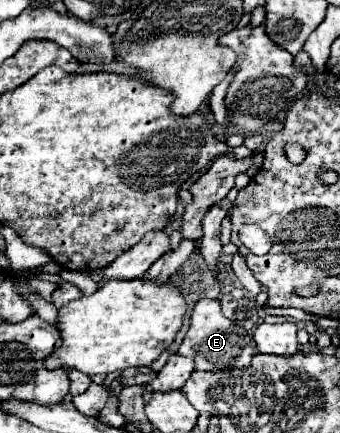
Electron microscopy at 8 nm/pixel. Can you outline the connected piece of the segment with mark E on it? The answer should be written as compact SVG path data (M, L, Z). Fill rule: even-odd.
M200 299L192 311L190 329L178 349L180 355L194 359L196 371L230 371L230 369L244 369L256 355L256 343L252 333L244 327L236 325L234 321L226 319L220 311L220 301Z

